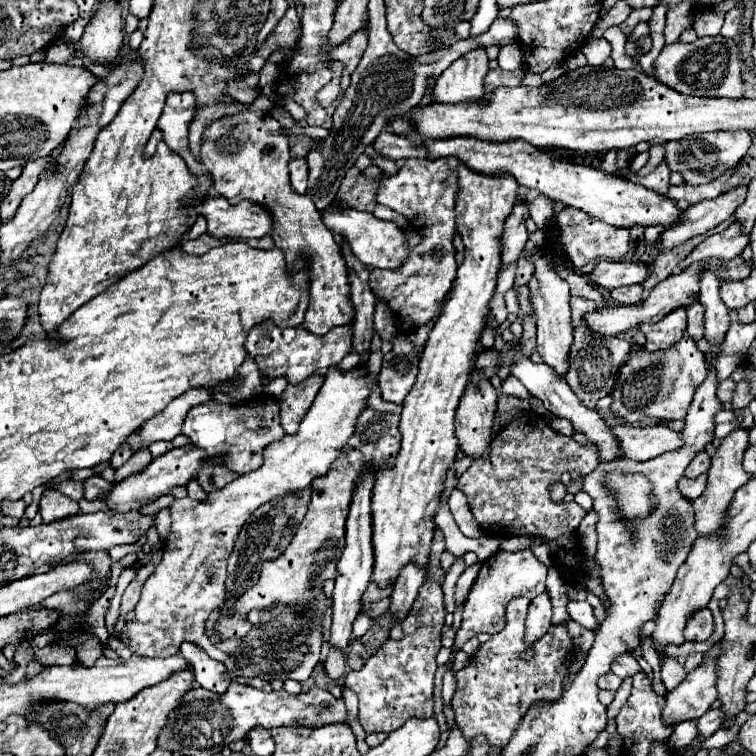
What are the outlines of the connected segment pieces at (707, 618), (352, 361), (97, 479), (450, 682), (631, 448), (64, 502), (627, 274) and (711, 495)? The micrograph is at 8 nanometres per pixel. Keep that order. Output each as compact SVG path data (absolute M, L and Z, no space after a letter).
M708 607L692 613L684 625L684 639L694 641L694 643L706 641L712 633L714 633L714 619Z
M365 351L362 354L357 352L353 352L348 354L344 359L337 365L340 371L348 371L348 369L352 369L358 365L358 363L366 356L370 354L370 351Z
M92 475L92 477L84 479L82 485L84 485L84 497L88 501L94 501L96 497L100 497L100 493L104 493L104 489L108 489L110 483L106 479L102 479L100 475Z
M448 671L448 673L444 675L444 681L442 681L442 701L444 701L444 703L450 703L454 689L456 689L456 685L454 685L454 673Z
M614 425L612 435L618 439L618 447L624 459L648 461L660 453L678 449L680 437L664 425L638 427L638 425Z
M46 489L42 493L42 499L40 499L40 515L42 515L42 521L48 523L48 521L56 521L60 517L68 517L72 513L78 513L78 503L72 501L70 497L54 491L54 489Z
M600 261L590 273L590 281L604 289L616 289L620 285L640 285L648 277L648 263L626 263L626 261Z
M734 429L730 431L720 445L716 447L716 453L712 455L712 463L708 469L708 485L706 491L692 501L696 511L696 531L700 533L714 533L720 527L720 521L724 517L724 509L728 507L728 501L732 499L732 493L748 481L748 473L742 469L742 455L748 449L748 431L746 429Z

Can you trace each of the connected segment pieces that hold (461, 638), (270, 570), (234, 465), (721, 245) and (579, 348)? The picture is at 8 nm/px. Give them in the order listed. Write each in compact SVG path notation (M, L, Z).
M528 549L516 553L498 551L488 561L484 561L472 585L472 591L464 603L464 619L456 633L456 647L460 649L470 637L474 637L480 631L500 633L506 625L506 617L504 617L506 605L516 597L534 599L536 595L540 595L546 589L546 575L548 575L548 567L540 563Z
M368 407L364 417L360 417L356 437L344 445L340 457L332 463L328 473L312 481L312 499L302 523L288 523L292 529L288 547L280 551L276 559L264 561L254 587L238 597L224 601L220 607L220 615L212 627L220 641L246 637L246 633L254 629L254 625L248 621L248 613L254 609L260 611L260 625L264 627L282 611L306 609L310 603L324 595L322 585L326 579L336 579L336 563L344 549L344 521L348 515L348 497L352 497L352 481L356 481L356 469L360 469L364 461L376 461L376 469L380 469L380 465L384 465L384 461L396 453L396 445L400 445L398 415L380 413Z
M260 395L242 405L224 405L218 401L210 401L206 405L190 409L182 433L202 449L210 459L220 459L224 467L230 471L244 475L256 467L260 467L264 445L272 441L280 441L284 429L280 425L280 409L278 401L270 395Z
M732 223L726 231L710 235L698 247L694 247L692 253L684 261L680 261L678 271L690 267L692 263L704 263L710 259L730 261L738 257L746 245L748 245L748 237L740 237L740 229L736 229L736 223Z
M572 297L570 309L572 309L574 341L572 341L572 349L568 355L568 371L566 371L564 379L570 385L570 389L576 393L576 397L588 409L594 409L596 401L612 391L612 387L616 383L616 373L618 373L620 365L624 365L624 361L628 359L628 353L632 347L628 341L624 341L620 337L608 337L602 333L592 333L592 329L588 329L588 325L584 325L586 313L594 313L598 309L598 305L594 301L588 301L582 297Z

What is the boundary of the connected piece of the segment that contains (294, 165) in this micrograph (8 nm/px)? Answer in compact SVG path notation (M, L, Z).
M292 159L290 161L290 183L296 193L306 191L306 179L308 179L308 165L304 159Z

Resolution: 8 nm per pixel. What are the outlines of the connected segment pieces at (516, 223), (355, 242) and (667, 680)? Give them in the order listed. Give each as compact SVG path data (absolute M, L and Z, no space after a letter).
M516 201L512 213L506 217L506 223L504 223L504 233L502 233L502 253L500 253L500 259L502 259L502 265L500 269L506 269L508 265L516 263L522 249L524 249L524 243L528 239L528 231L526 231L526 221L528 217L528 205L526 203L520 203Z
M326 209L322 213L322 223L332 231L342 235L352 253L366 265L372 269L398 269L406 259L408 259L408 251L406 251L406 239L400 227L396 227L390 221L382 221L378 217L374 217L372 213L362 213L356 209Z
M664 657L662 661L662 681L668 691L672 691L686 677L684 667L674 657Z

